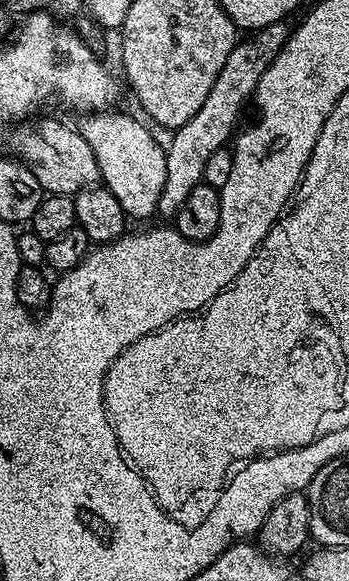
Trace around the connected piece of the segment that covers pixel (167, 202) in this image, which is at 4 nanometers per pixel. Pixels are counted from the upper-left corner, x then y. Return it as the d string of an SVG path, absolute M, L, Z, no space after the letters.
M287 20L275 21L266 27L255 30L251 35L245 36L248 37L245 41L244 38L237 40L235 47L230 51L230 56L226 58L226 63L222 66L222 71L218 71L218 79L214 79L214 87L210 87L210 95L206 95L202 107L198 107L198 115L193 115L183 127L171 134L172 142L167 142L164 155L166 159L166 183L162 187L162 195L156 204L156 213L159 216L162 215L168 217L168 219L175 218L176 212L182 207L182 203L186 203L190 191L203 182L203 172L206 163L209 162L210 155L213 155L214 151L225 148L233 140L238 129L236 123L240 119L240 111L247 101L249 104L253 100L266 67L270 67L270 63L274 63L278 51L284 46L286 39L293 31L293 26L288 24Z

